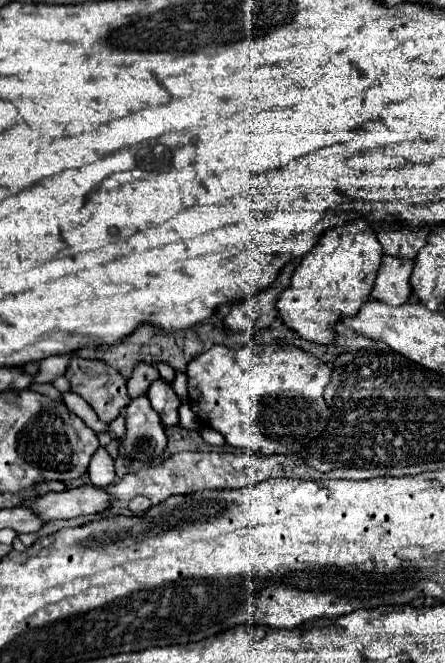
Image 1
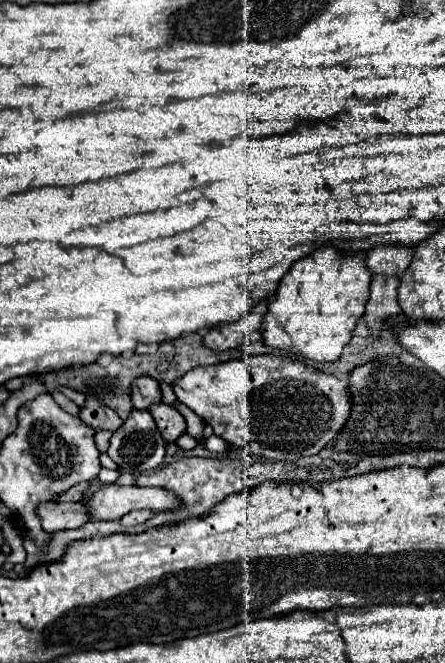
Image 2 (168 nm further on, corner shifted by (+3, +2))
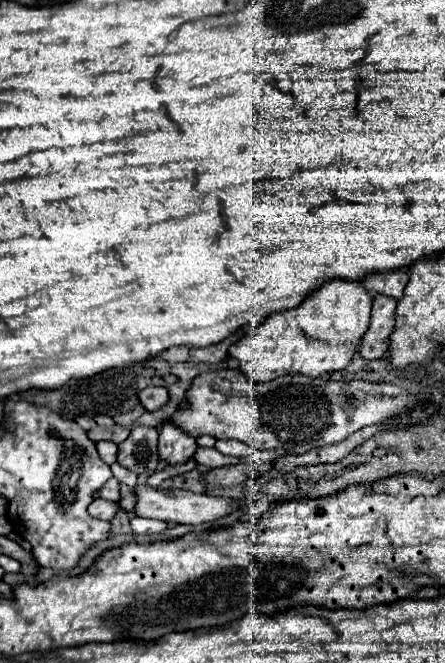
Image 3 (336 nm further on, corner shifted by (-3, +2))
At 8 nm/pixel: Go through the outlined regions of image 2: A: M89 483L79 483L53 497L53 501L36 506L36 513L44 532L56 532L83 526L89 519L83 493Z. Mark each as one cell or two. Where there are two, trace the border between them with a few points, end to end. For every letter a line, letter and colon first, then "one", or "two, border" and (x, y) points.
A: two, border (53, 501), (68, 501), (83, 501)

